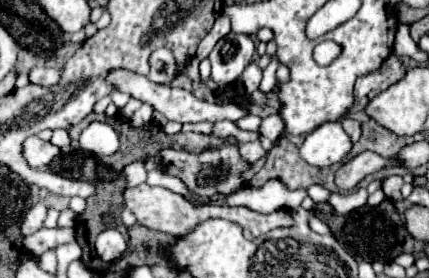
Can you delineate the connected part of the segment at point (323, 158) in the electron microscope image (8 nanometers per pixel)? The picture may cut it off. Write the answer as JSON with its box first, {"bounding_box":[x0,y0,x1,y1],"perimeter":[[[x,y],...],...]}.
{"bounding_box":[300,122,352,168],"perimeter":[[[324,122],[310,132],[300,146],[300,156],[316,168],[338,164],[352,148],[350,136],[344,132],[340,122]]]}

